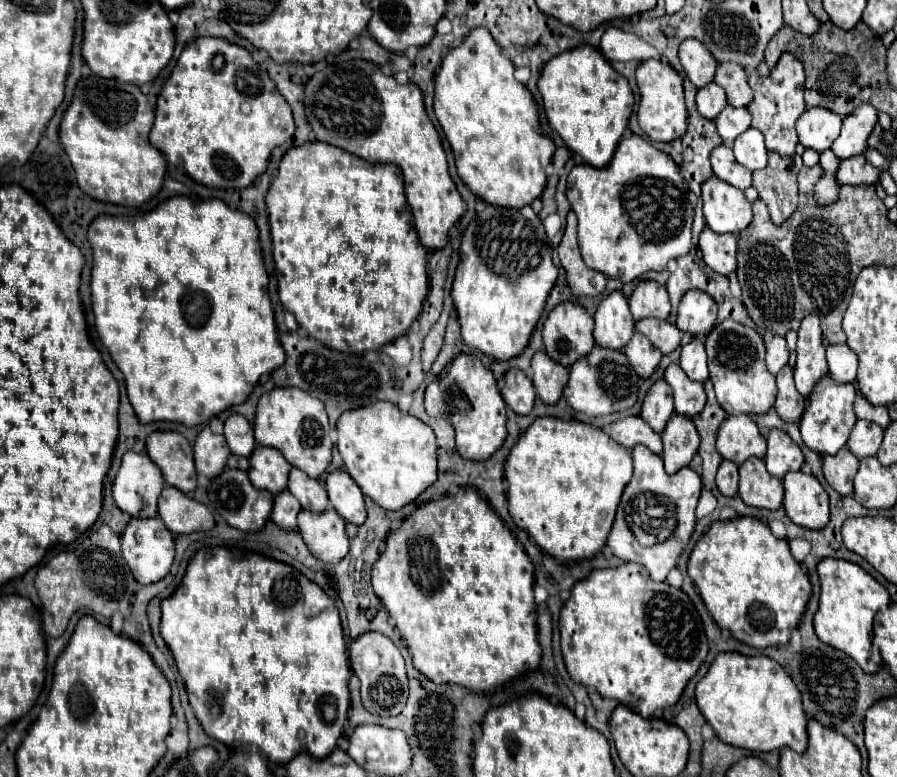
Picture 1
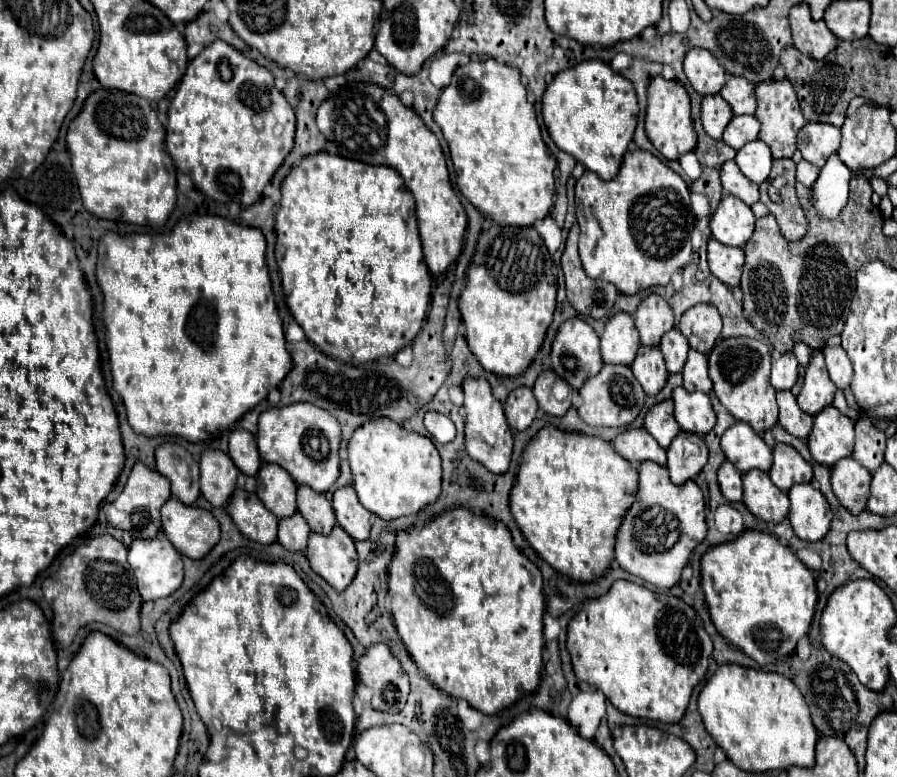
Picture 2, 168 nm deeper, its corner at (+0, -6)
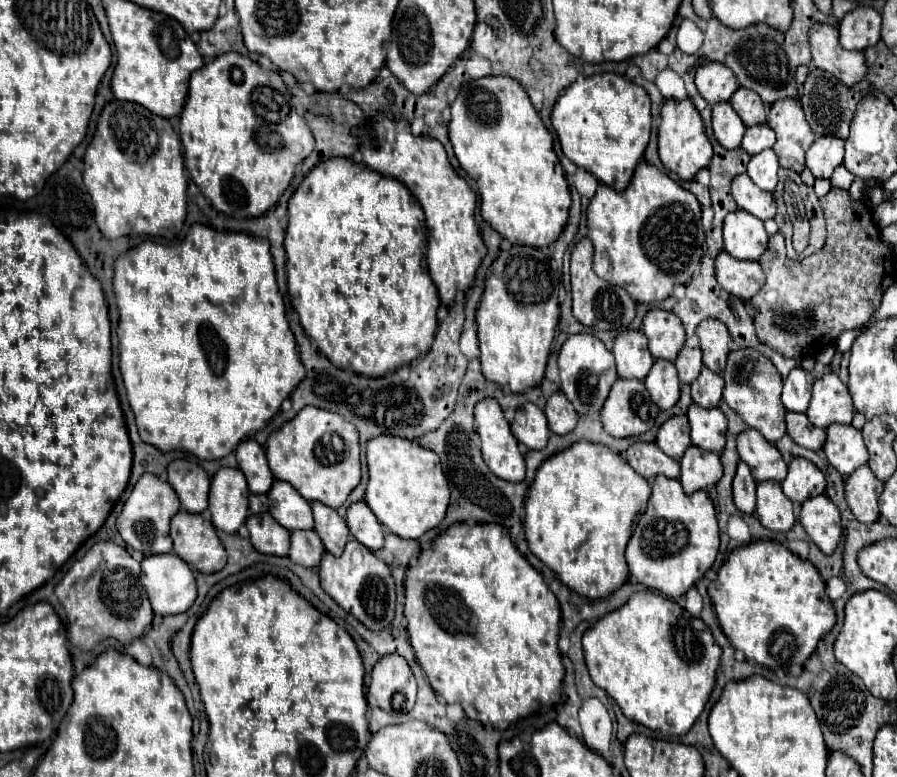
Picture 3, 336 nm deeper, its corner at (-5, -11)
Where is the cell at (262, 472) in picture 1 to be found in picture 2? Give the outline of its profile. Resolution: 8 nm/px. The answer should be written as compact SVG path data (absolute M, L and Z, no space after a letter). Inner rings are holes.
M263 463L257 473L257 497L273 515L285 519L297 511L297 483L273 463Z

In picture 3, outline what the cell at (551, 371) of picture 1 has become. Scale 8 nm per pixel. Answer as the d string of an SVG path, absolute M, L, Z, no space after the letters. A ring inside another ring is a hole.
M554 392L546 406L544 406L544 414L548 418L548 426L554 434L568 434L576 422L578 422L578 414L574 410L574 406L570 404L570 400L564 396L564 392Z

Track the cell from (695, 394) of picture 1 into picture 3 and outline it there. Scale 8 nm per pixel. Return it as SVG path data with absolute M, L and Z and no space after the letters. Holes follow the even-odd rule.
M690 404L688 412L686 412L688 420L690 420L690 436L692 436L692 444L706 448L710 452L718 452L724 448L726 442L726 416L718 410L718 408L702 408L698 404Z

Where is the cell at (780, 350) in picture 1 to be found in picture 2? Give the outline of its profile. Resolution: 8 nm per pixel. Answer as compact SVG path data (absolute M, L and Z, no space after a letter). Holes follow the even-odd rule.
M775 355L771 369L771 385L777 391L791 391L799 377L799 363L795 355Z

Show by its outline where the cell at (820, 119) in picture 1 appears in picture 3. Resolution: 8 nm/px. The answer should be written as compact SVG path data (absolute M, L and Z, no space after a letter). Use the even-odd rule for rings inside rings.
M820 136L806 152L806 166L816 178L830 178L834 168L842 164L844 140L836 136Z

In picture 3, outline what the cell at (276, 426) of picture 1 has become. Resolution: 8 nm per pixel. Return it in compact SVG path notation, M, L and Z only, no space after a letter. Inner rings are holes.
M302 408L292 420L282 424L278 430L274 430L268 436L266 446L266 458L270 464L272 474L278 480L290 482L308 502L320 500L330 508L338 508L346 502L348 494L358 486L360 482L360 448L358 448L358 432L354 424L338 416L336 412L326 412L320 408Z

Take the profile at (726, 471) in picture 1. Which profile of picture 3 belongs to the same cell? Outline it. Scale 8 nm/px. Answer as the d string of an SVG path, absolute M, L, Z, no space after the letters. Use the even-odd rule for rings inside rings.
M738 462L738 470L734 476L734 504L740 512L752 514L756 508L756 480L750 474L748 464Z

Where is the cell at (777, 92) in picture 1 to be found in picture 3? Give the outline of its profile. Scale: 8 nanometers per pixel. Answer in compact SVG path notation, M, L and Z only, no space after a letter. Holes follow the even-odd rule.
M776 100L768 108L766 124L776 132L772 150L778 154L780 166L800 172L804 166L804 152L816 138L804 118L800 100Z

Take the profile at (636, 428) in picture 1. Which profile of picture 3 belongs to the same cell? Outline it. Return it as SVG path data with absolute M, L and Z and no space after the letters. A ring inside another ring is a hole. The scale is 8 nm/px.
M636 442L626 450L626 462L646 480L652 480L656 474L668 478L678 478L678 462L666 456L656 442Z

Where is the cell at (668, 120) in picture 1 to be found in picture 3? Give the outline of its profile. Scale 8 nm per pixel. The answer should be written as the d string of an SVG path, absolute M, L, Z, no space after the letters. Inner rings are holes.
M666 100L660 110L658 154L662 164L676 172L682 180L692 180L700 168L706 168L712 156L712 144L706 138L702 118L692 100Z

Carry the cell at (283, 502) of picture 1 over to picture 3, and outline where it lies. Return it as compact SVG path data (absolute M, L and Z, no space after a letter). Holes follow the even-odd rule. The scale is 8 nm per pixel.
M292 530L290 534L290 558L306 568L316 568L320 564L320 556L324 552L324 544L314 530Z

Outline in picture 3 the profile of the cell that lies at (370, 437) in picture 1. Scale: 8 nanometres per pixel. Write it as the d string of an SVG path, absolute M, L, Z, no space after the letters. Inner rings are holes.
M376 436L368 440L366 444L366 462L368 462L370 480L368 480L364 500L374 512L374 516L378 518L378 522L386 526L386 530L402 538L420 538L426 530L436 528L440 524L450 502L450 490L448 490L448 482L446 482L446 476L442 472L436 452L426 450L420 444L398 438L398 436Z

